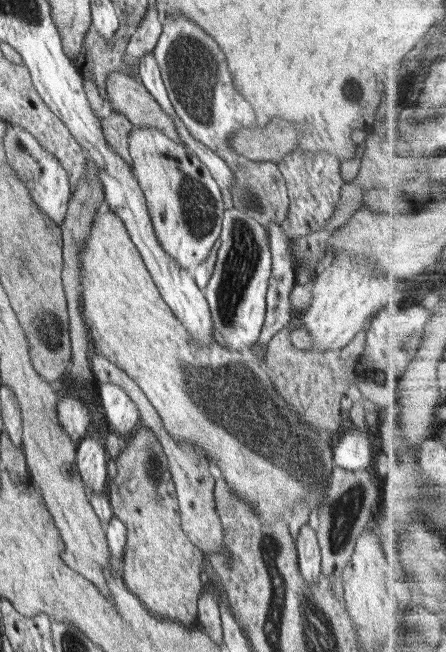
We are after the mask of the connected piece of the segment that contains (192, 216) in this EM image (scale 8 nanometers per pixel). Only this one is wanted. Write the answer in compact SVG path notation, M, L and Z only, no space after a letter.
M133 127L128 144L130 164L144 192L157 242L177 263L178 269L194 276L200 262L205 262L216 240L220 239L225 210L220 188L194 152L158 128Z

